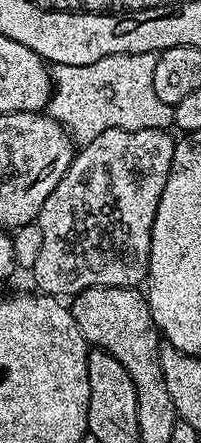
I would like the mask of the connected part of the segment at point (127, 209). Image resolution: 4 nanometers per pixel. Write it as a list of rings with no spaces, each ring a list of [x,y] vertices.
[[[109,129],[75,152],[73,163],[56,183],[56,191],[44,199],[44,207],[38,212],[36,224],[44,231],[44,244],[32,276],[41,292],[70,299],[97,285],[138,287],[147,280],[152,227],[174,158],[176,141],[170,135],[165,129]]]

